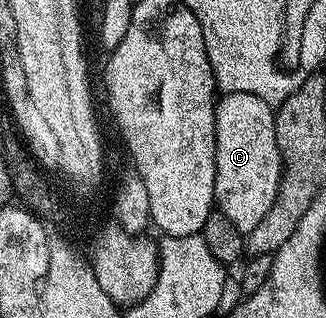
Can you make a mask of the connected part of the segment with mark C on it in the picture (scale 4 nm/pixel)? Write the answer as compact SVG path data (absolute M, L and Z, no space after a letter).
M226 92L215 104L215 207L218 214L229 217L229 221L233 221L233 225L237 225L237 229L241 232L249 233L253 229L257 229L257 224L263 220L265 213L269 213L269 209L273 209L273 201L277 197L277 189L279 188L279 178L282 176L283 160L279 158L279 150L277 149L275 111L272 104L267 103L261 97L253 97L253 93Z

